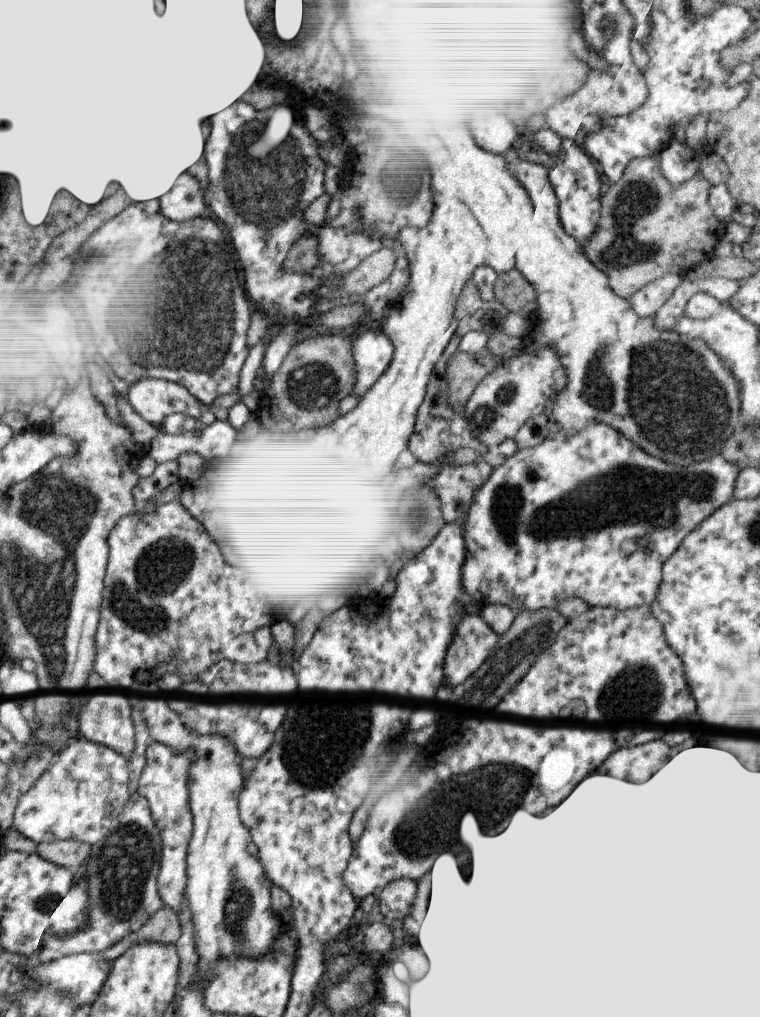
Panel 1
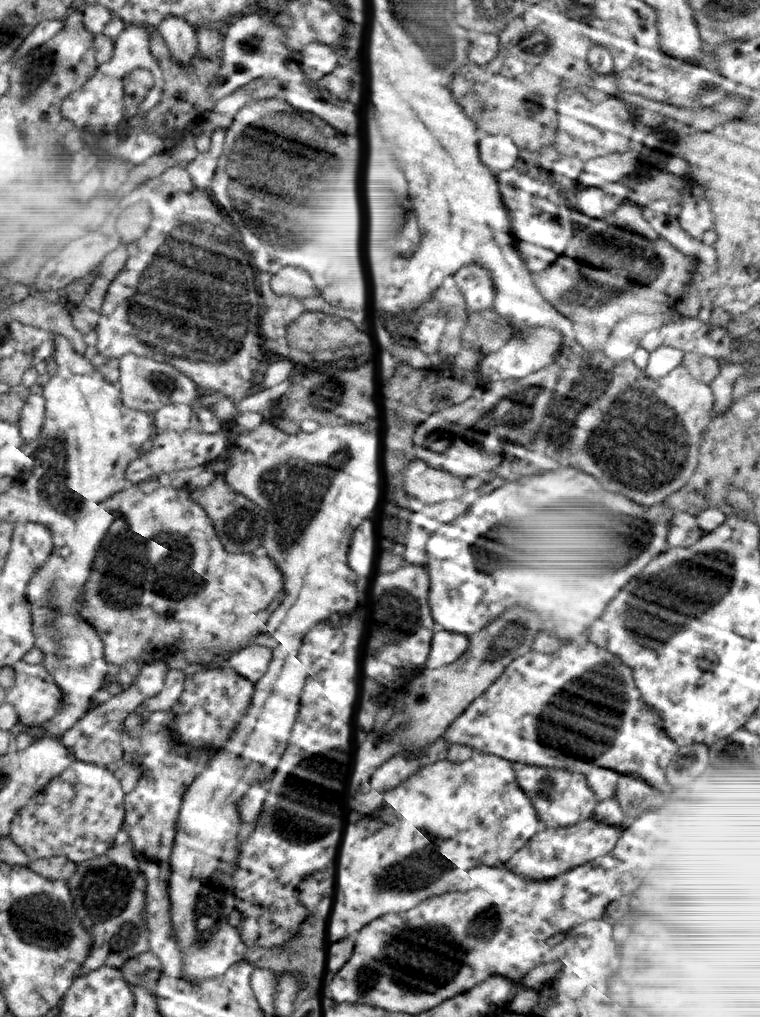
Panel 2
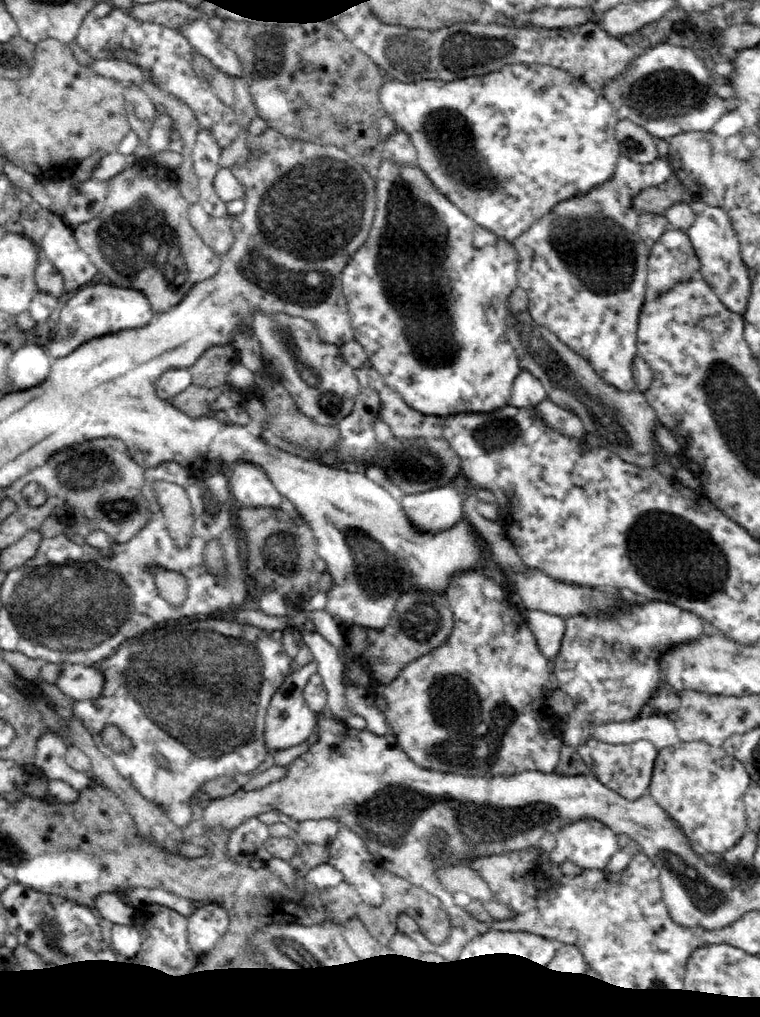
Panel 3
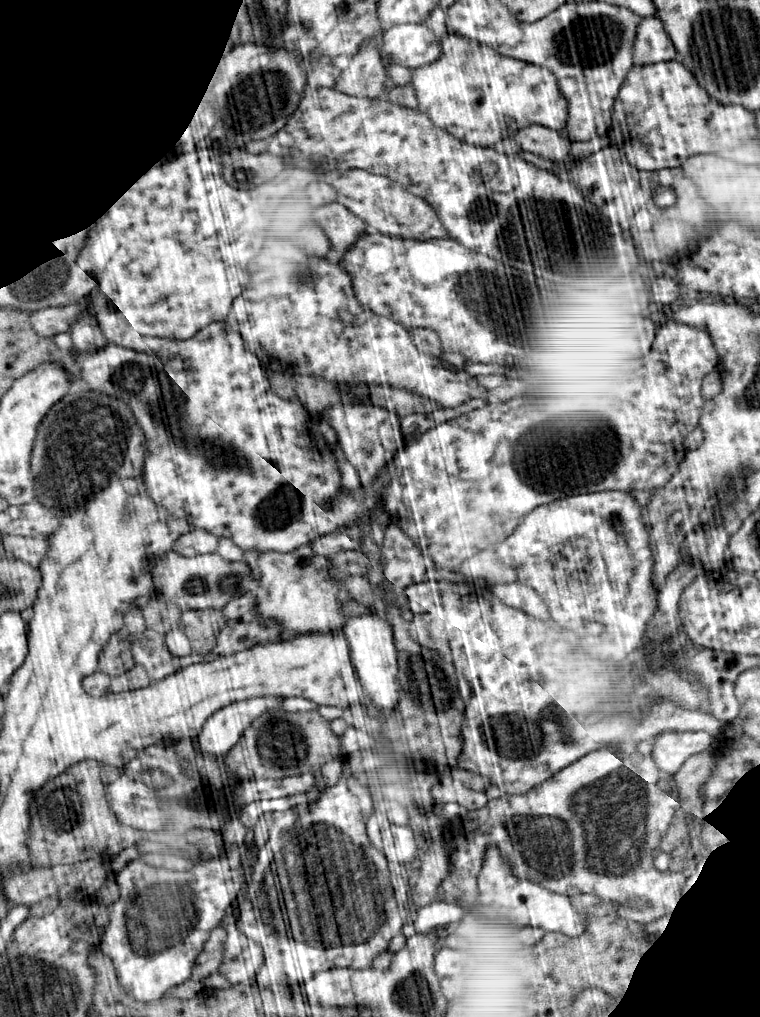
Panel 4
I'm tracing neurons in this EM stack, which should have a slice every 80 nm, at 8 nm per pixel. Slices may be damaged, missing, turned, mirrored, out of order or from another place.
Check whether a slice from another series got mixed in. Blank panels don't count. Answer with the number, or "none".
none

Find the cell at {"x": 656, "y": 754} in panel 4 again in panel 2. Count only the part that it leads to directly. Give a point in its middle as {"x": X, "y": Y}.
{"x": 35, "y": 695}

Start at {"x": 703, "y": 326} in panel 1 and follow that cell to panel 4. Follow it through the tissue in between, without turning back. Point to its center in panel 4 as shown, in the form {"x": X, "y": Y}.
{"x": 0, "y": 461}

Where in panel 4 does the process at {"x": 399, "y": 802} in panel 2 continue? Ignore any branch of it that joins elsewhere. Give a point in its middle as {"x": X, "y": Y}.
{"x": 488, "y": 313}

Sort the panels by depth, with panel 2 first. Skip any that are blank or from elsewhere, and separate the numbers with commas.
2, 3, 1, 4

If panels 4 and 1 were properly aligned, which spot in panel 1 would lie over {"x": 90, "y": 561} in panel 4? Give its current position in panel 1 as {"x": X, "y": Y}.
{"x": 592, "y": 336}

